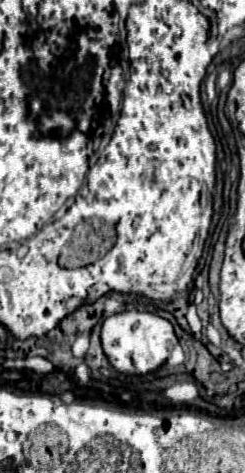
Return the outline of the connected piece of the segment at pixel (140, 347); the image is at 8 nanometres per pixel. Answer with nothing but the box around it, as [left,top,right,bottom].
[101,310,177,374]

